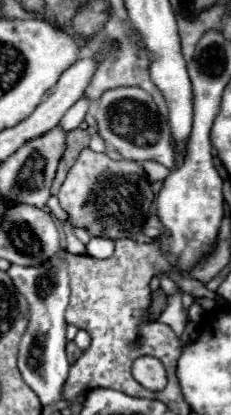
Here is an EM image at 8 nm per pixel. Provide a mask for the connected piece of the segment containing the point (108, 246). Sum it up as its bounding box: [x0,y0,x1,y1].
[86,238,114,258]

